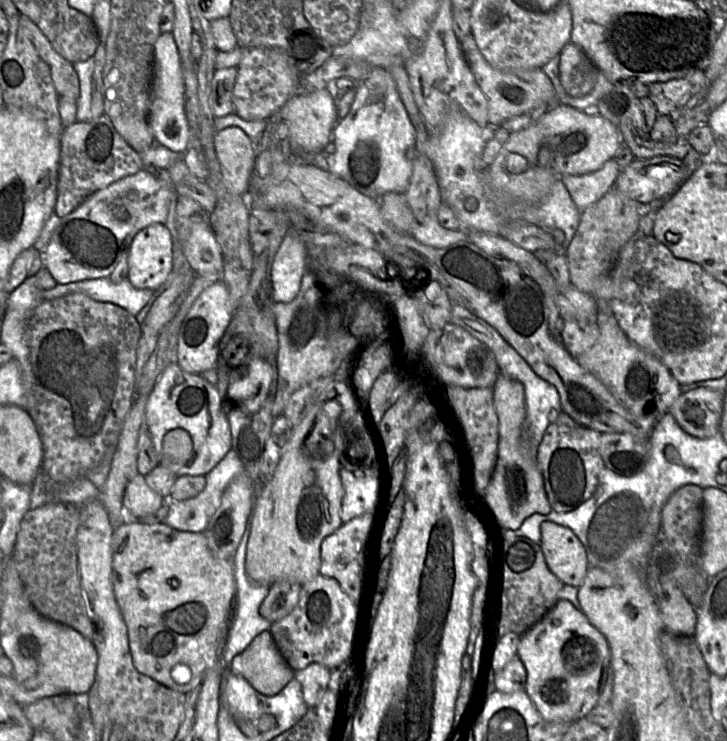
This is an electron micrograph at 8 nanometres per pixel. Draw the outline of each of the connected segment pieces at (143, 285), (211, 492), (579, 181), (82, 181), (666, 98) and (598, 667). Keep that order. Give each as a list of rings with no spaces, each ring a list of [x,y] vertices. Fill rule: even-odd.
[[[164,224],[140,230],[128,250],[128,279],[137,289],[159,288],[173,269],[173,241]]]
[[[231,448],[205,475],[205,488],[197,496],[182,501],[168,500],[169,512],[164,523],[179,531],[203,533],[220,507],[222,495],[230,481],[244,472],[242,462]]]
[[[610,159],[593,172],[559,177],[572,201],[582,212],[614,187],[620,170],[618,164]]]
[[[106,114],[90,121],[75,122],[64,128],[60,142],[57,197],[54,207],[59,218],[70,214],[96,191],[145,168],[140,155],[124,141]]]
[[[695,69],[684,78],[648,85],[648,97],[654,102],[658,115],[674,116],[694,95],[709,87],[704,71]]]
[[[558,600],[539,622],[521,635],[517,655],[527,672],[525,691],[545,720],[573,722],[597,705],[607,678],[610,648],[606,638],[569,601]]]

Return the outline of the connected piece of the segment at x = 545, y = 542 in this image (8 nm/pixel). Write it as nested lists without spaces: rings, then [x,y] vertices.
[[[545,521],[540,526],[540,547],[547,567],[563,585],[580,587],[588,569],[585,549],[567,527]]]

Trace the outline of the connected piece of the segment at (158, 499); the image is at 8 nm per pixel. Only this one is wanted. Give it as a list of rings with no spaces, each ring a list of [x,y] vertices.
[[[139,473],[127,485],[123,496],[126,514],[134,519],[141,519],[155,512],[164,501],[165,498],[152,490],[146,483],[145,476]]]

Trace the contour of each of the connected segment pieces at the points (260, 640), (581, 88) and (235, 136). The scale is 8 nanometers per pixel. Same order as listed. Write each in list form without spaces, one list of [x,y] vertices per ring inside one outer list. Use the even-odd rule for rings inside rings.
[[[270,630],[258,634],[245,650],[234,656],[228,669],[266,696],[278,694],[295,677]]]
[[[568,42],[559,53],[559,81],[566,93],[582,97],[593,89],[598,69],[575,44]]]
[[[227,127],[215,134],[214,143],[226,188],[243,196],[253,175],[255,142],[240,128]]]

